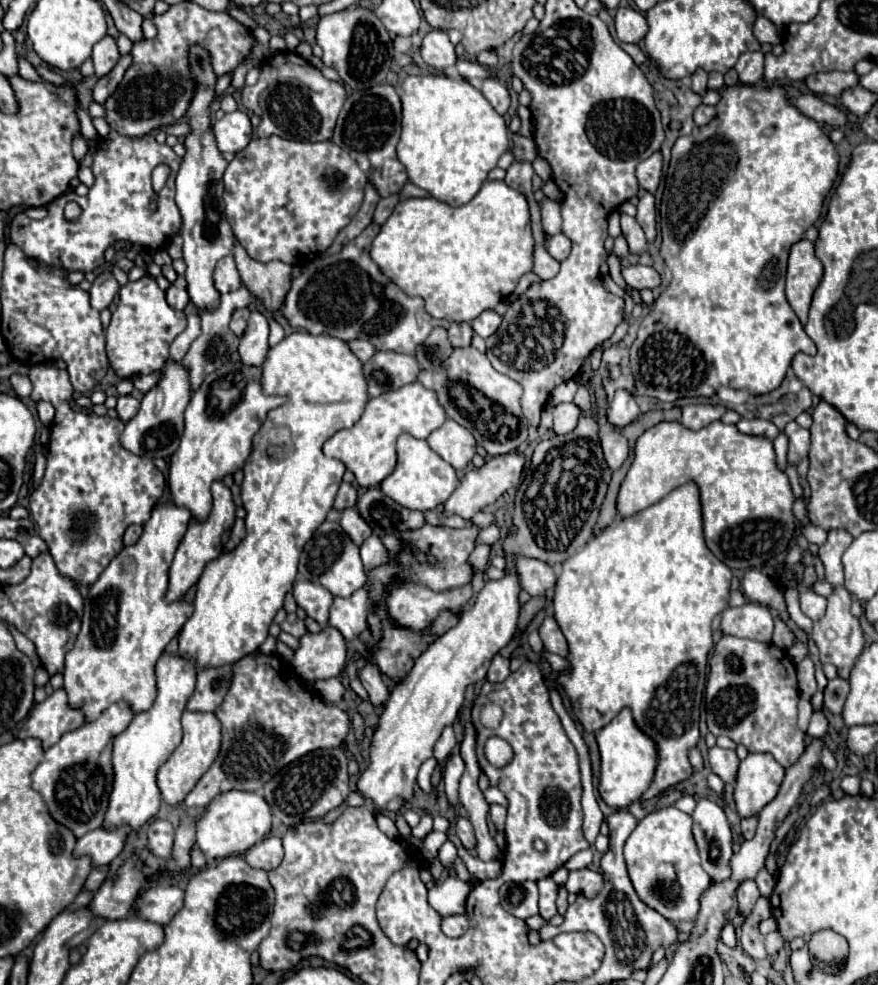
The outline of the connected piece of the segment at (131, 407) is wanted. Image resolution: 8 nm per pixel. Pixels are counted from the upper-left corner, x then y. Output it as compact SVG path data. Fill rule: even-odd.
M131 395L119 397L119 401L117 401L117 413L119 413L121 421L127 423L129 419L133 419L137 415L137 411L139 411L139 401L135 397L131 397Z

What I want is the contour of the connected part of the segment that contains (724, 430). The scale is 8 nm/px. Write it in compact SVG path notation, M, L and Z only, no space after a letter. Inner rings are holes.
M663 421L647 429L637 439L635 459L621 485L617 511L621 517L631 517L633 513L639 513L641 509L647 509L649 505L661 501L661 497L665 497L669 491L681 487L687 481L695 481L701 491L707 547L727 567L731 569L761 567L771 557L789 549L791 537L795 535L797 529L795 515L791 513L795 495L787 473L777 467L771 439L759 435L745 435L735 425L725 425L721 421L713 421L711 425L699 431L691 431L679 421Z

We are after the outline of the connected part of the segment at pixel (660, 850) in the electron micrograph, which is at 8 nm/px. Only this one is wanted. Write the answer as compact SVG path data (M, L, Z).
M671 805L641 819L625 843L625 863L637 895L669 921L693 921L699 909L699 897L711 881L701 867L691 823L691 815Z

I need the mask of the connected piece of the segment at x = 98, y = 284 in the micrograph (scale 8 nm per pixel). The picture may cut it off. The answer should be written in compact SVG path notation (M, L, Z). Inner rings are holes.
M103 271L97 275L97 279L93 281L93 287L89 291L91 295L91 307L97 309L97 311L103 311L111 305L113 297L117 295L119 291L119 283L117 279L113 277L111 271Z

